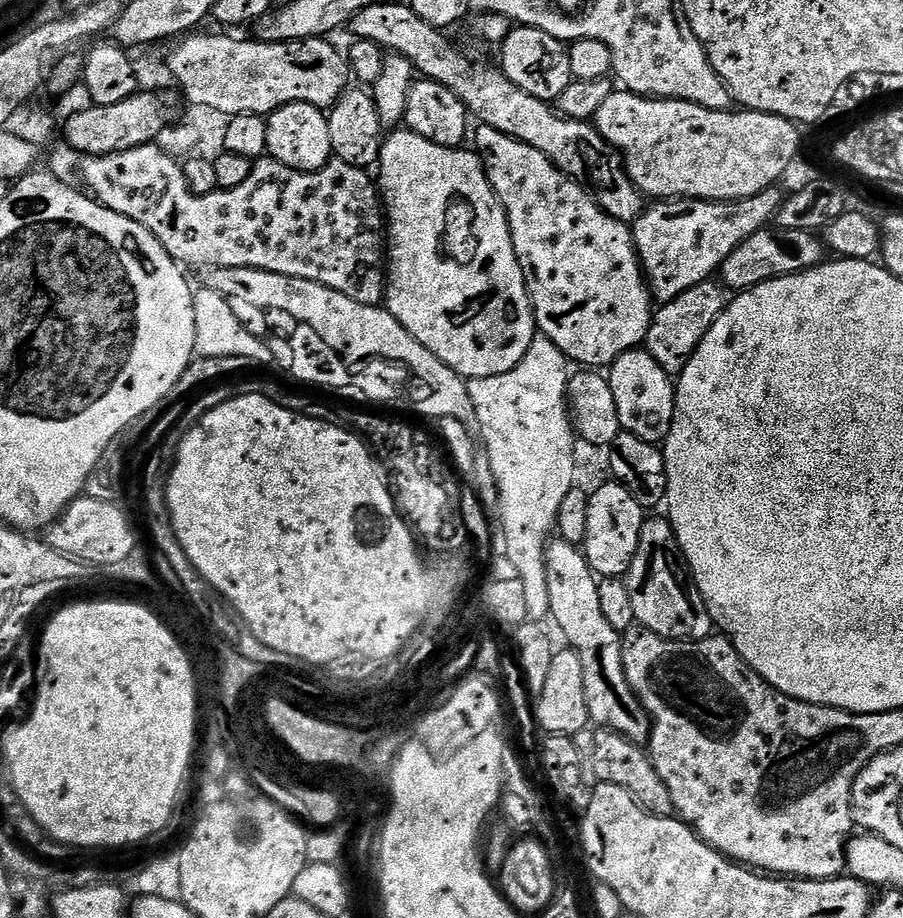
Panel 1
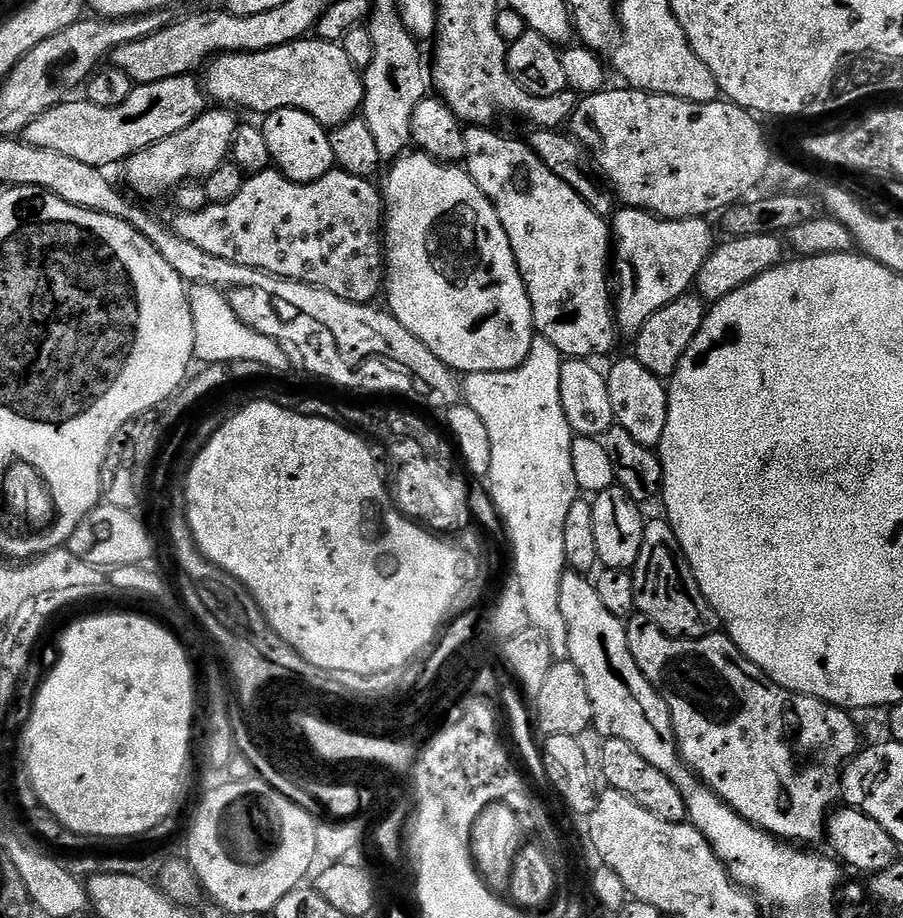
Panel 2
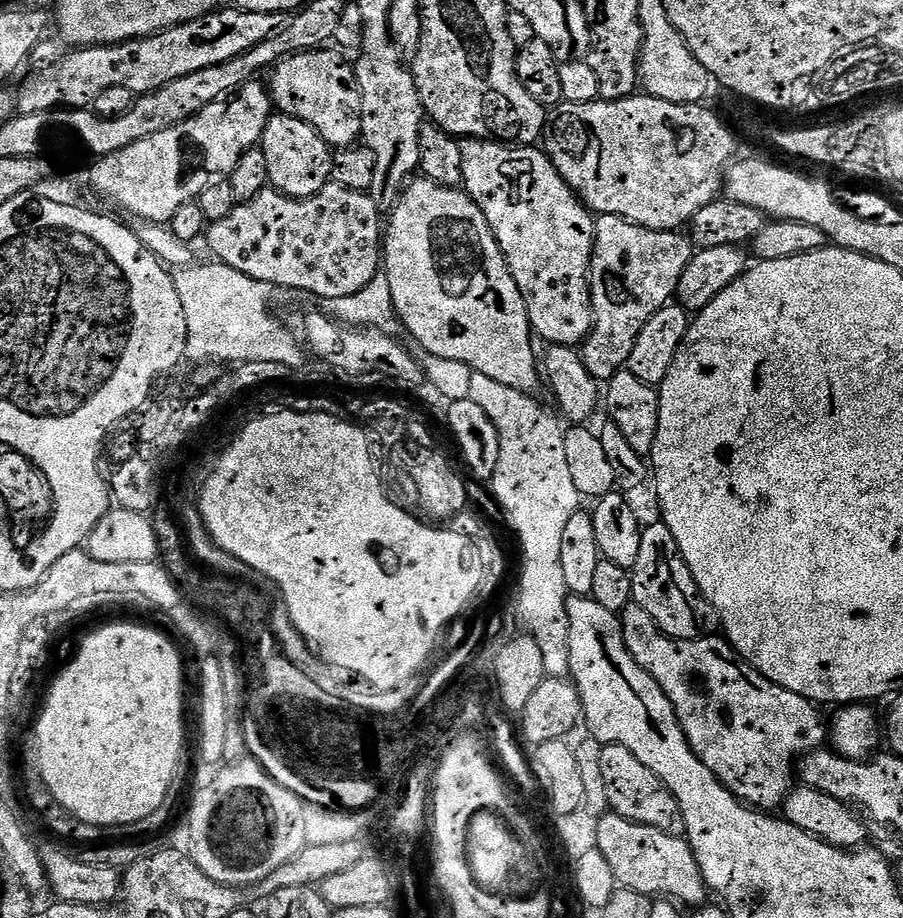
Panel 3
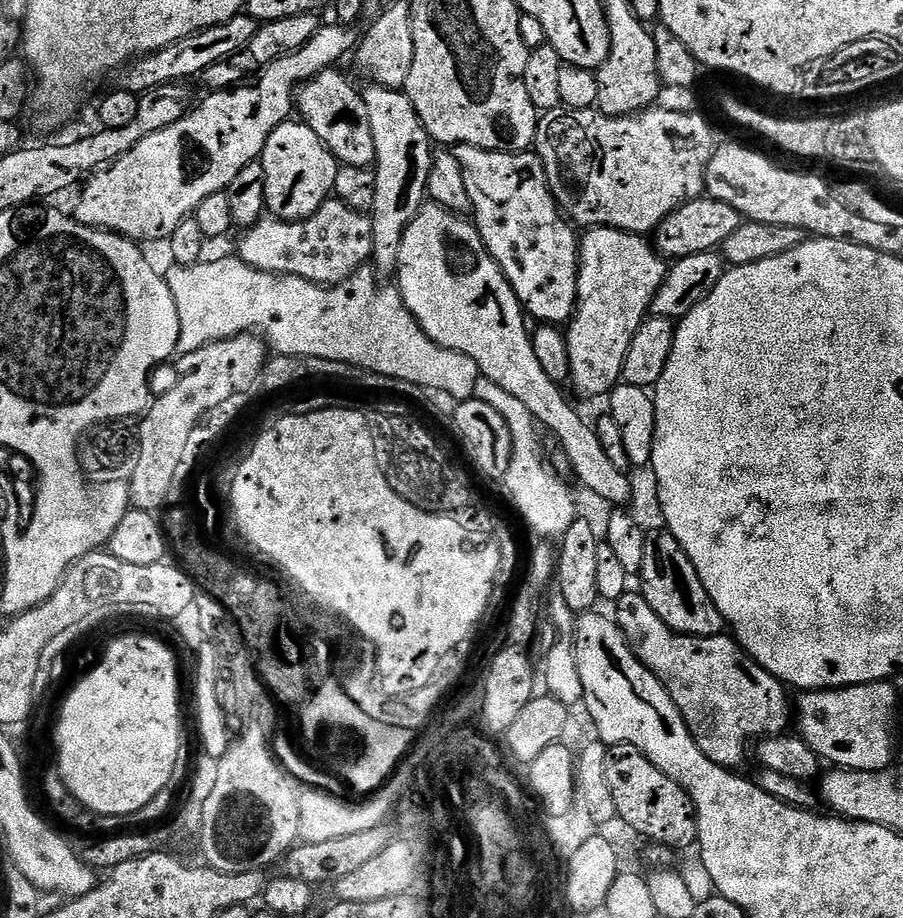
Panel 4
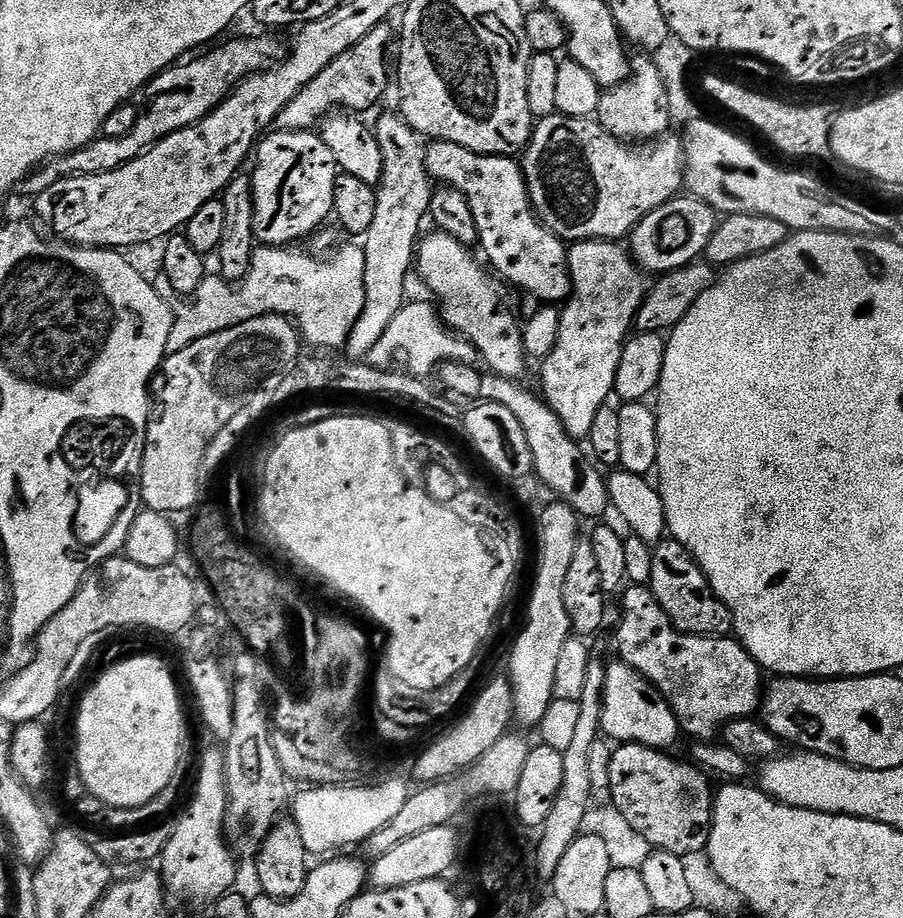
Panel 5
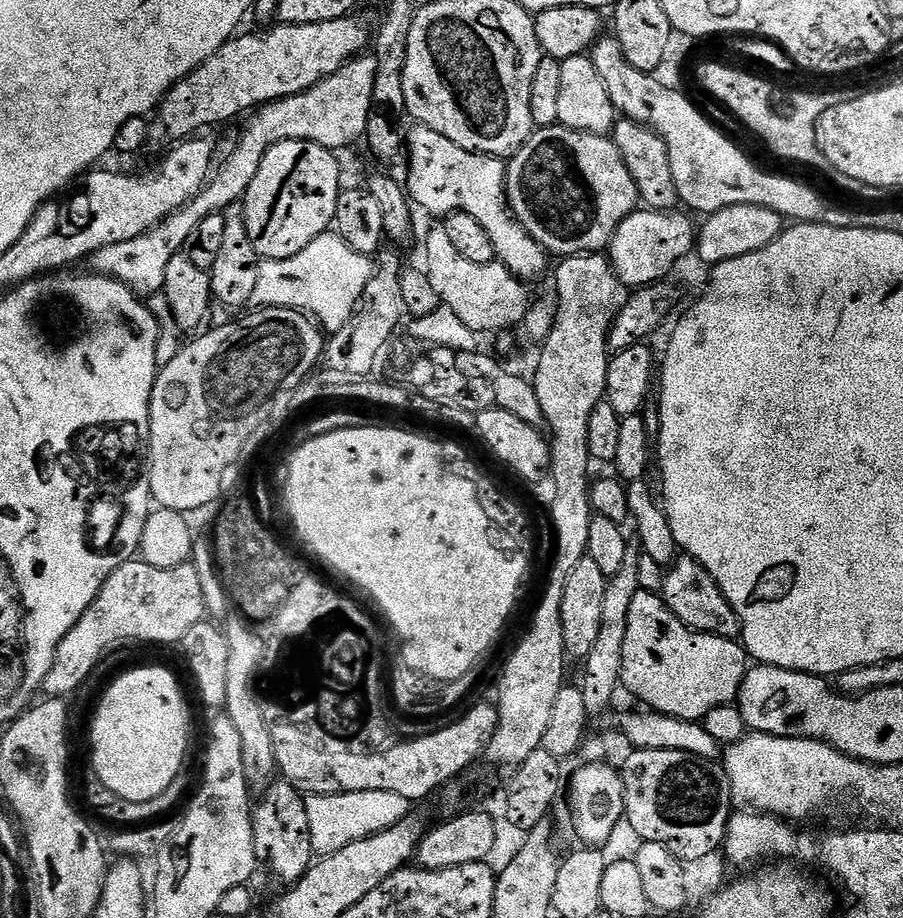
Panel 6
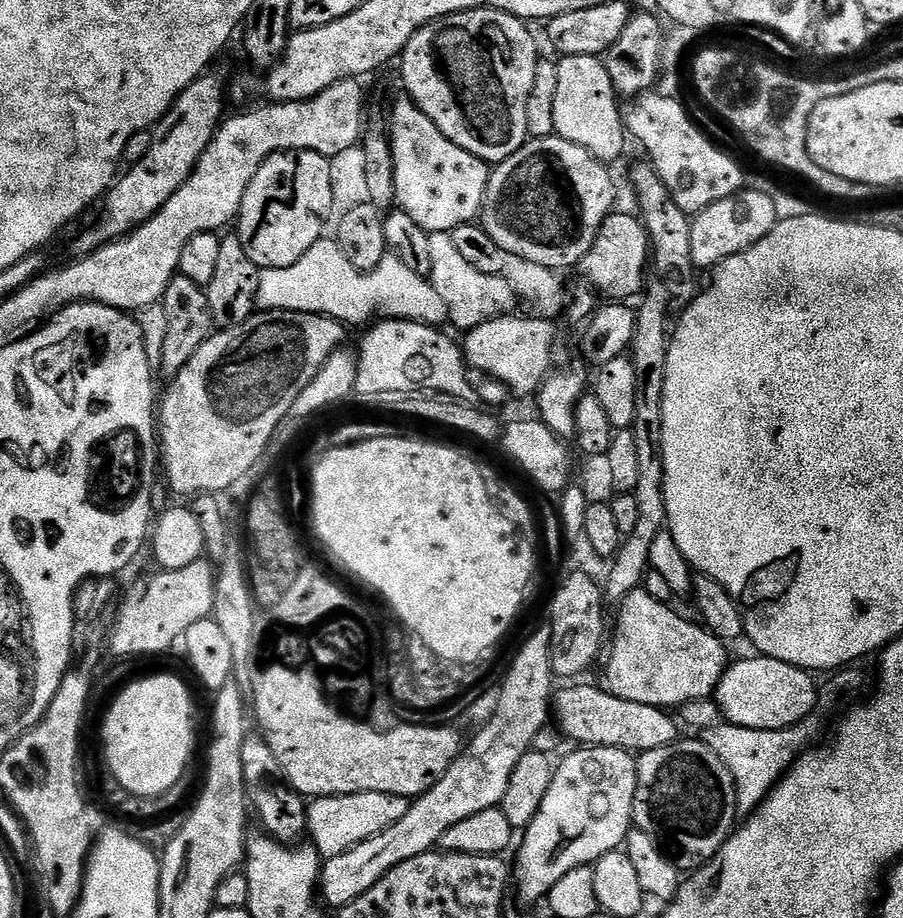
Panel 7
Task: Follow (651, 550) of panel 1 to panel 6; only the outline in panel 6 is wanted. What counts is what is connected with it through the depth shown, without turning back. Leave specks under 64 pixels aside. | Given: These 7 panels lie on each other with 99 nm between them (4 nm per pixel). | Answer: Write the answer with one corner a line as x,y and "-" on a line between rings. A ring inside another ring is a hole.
687,554
677,555
664,574
662,595
666,606
678,619
694,632
709,632
712,636
724,636
736,640
740,636
740,619
714,582
714,578
697,560

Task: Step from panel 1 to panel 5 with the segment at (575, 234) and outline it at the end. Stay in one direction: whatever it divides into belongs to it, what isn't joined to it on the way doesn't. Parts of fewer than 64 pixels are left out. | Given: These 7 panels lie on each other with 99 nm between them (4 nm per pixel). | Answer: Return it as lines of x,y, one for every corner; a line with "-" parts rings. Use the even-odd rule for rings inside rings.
445,140
429,143
427,149
426,166
428,175
433,181
466,194
470,210
474,210
474,222
478,222
480,244
488,255
487,263
505,281
508,279
514,287
521,288
526,295
533,296
536,300
545,300
543,302
545,305
556,306
567,300
572,295
572,279
568,273
568,248
565,241
560,240
553,232
549,232
532,211
523,167
511,156
483,156

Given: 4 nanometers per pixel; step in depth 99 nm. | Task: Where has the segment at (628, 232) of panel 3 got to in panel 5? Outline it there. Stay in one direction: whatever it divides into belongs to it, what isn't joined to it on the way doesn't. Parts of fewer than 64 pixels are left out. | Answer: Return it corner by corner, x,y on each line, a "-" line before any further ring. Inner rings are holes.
582,240
568,248
572,295
563,301
562,311
559,313
557,344
552,353
542,360
544,369
540,372
541,389
539,388
542,399
561,420
569,436
579,442
589,439
598,410
609,403
608,395
613,395
622,350
637,323
639,310
645,300
645,273
633,260
631,251
627,247
620,247
624,246
610,240

